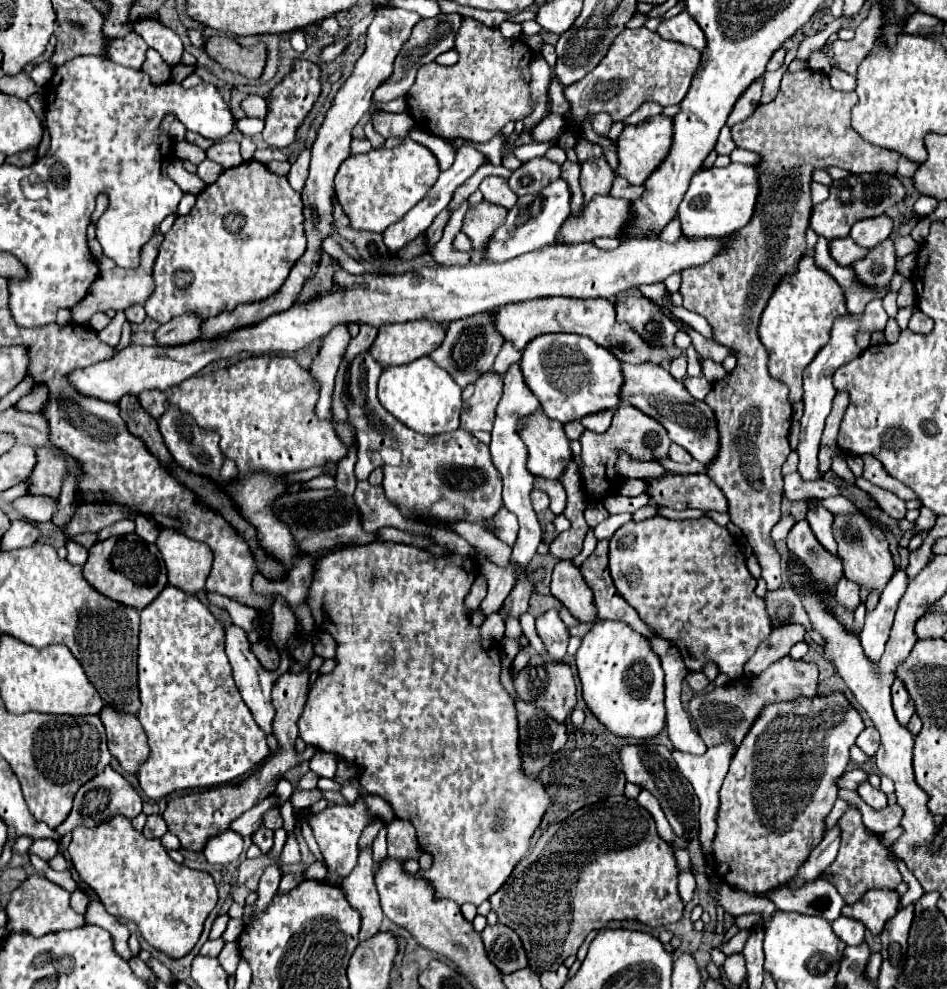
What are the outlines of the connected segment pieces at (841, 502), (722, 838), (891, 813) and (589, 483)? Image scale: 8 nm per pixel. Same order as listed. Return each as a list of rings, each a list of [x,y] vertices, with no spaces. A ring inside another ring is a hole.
[[[831,496],[829,500],[823,500],[821,502],[825,508],[829,508],[829,512],[833,514],[843,514],[843,516],[849,516],[849,514],[861,514],[861,510],[845,496]]]
[[[831,692],[827,696],[817,696],[817,698],[801,698],[795,702],[785,702],[785,704],[771,704],[765,708],[765,712],[757,718],[757,722],[753,724],[753,728],[749,730],[749,734],[745,736],[745,740],[741,742],[739,750],[733,754],[729,772],[723,780],[721,792],[719,792],[719,812],[717,812],[717,832],[715,832],[715,840],[713,840],[713,860],[715,860],[715,876],[729,884],[735,890],[753,894],[753,896],[761,896],[765,892],[771,892],[775,888],[787,886],[795,880],[799,868],[805,864],[805,860],[809,858],[811,850],[823,840],[827,826],[825,826],[825,818],[829,816],[835,800],[837,800],[837,780],[845,774],[847,762],[849,762],[849,748],[855,744],[855,738],[859,736],[859,732],[865,728],[861,716],[853,710],[853,706],[847,702],[847,698],[841,692]]]
[[[855,796],[853,802],[861,810],[863,820],[865,820],[865,826],[871,828],[871,830],[875,830],[877,834],[885,834],[885,832],[893,830],[895,826],[899,826],[899,822],[901,822],[903,812],[901,812],[901,806],[899,804],[887,806],[883,810],[871,810],[859,796]]]
[[[619,404],[615,410],[613,422],[607,432],[595,434],[585,430],[579,438],[581,442],[581,480],[585,484],[585,498],[589,502],[601,502],[611,494],[619,492],[621,476],[617,476],[615,464],[617,464],[617,454],[625,452],[633,460],[661,460],[669,456],[669,446],[671,440],[667,436],[667,430],[641,410],[629,406],[629,404]]]

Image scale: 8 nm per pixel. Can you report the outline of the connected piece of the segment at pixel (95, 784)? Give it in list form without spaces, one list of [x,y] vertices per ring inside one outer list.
[[[107,766],[99,776],[95,776],[93,780],[89,780],[85,786],[81,786],[75,794],[73,800],[73,810],[67,816],[67,820],[63,824],[59,824],[55,828],[55,832],[59,836],[65,836],[69,832],[73,832],[77,826],[99,826],[105,820],[111,820],[117,814],[127,816],[129,820],[135,818],[141,812],[141,796],[133,790],[133,786],[119,774],[115,772],[111,766]]]

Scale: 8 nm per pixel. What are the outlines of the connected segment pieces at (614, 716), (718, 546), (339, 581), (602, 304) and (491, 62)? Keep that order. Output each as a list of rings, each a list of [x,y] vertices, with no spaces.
[[[597,620],[575,654],[583,698],[589,710],[617,736],[651,738],[665,726],[663,668],[651,644],[629,624]]]
[[[653,516],[653,518],[647,518],[643,522],[627,522],[623,524],[609,540],[609,570],[611,570],[611,578],[615,582],[615,588],[617,592],[639,612],[639,616],[659,634],[663,636],[665,640],[671,640],[681,656],[683,656],[683,662],[687,666],[687,670],[695,670],[699,672],[703,668],[703,664],[707,660],[715,662],[719,672],[727,674],[731,680],[735,680],[737,676],[743,674],[743,666],[745,662],[755,654],[757,646],[771,634],[773,630],[773,624],[769,620],[769,614],[767,614],[767,608],[765,608],[765,600],[759,598],[755,594],[755,578],[749,574],[747,566],[745,566],[745,556],[737,544],[737,540],[733,538],[733,544],[731,544],[731,538],[727,536],[727,530],[721,528],[719,524],[715,524],[711,518],[699,518],[699,520],[667,520],[663,516]]]
[[[371,542],[367,546],[355,546],[355,548],[339,548],[335,552],[329,552],[317,562],[317,576],[313,578],[313,584],[309,588],[309,606],[313,610],[313,618],[317,628],[327,630],[335,642],[337,642],[337,666],[329,674],[321,674],[311,690],[305,704],[305,710],[301,718],[297,720],[299,736],[325,752],[331,752],[335,756],[341,756],[357,766],[363,764],[365,772],[361,776],[363,790],[371,794],[379,794],[383,800],[387,800],[395,812],[397,818],[409,820],[417,830],[417,840],[423,852],[433,854],[433,866],[423,874],[423,878],[431,880],[435,886],[435,894],[439,898],[449,898],[457,904],[471,902],[479,906],[483,900],[487,900],[497,888],[503,886],[503,882],[509,878],[513,868],[521,858],[527,856],[529,838],[537,830],[541,816],[551,804],[551,798],[547,796],[543,784],[539,780],[531,780],[521,772],[521,758],[517,748],[517,714],[515,704],[511,696],[505,692],[501,680],[499,680],[499,650],[501,644],[495,640],[485,640],[479,636],[479,628],[469,624],[463,600],[477,576],[477,562],[473,556],[457,556],[447,554],[445,558],[433,558],[427,552],[419,552],[415,546],[409,544],[397,544],[397,542]]]
[[[545,298],[545,300],[525,300],[525,304],[507,304],[505,308],[493,310],[493,324],[497,332],[501,332],[503,340],[513,340],[517,348],[525,348],[529,340],[547,332],[573,332],[581,336],[589,336],[603,348],[611,350],[621,362],[653,362],[665,364],[665,360],[673,360],[681,354],[681,350],[673,348],[669,352],[661,348],[649,348],[639,334],[635,334],[627,324],[619,324],[615,320],[615,306],[609,300],[565,300],[565,298]]]
[[[463,18],[455,36],[455,49],[459,53],[457,64],[441,66],[429,62],[419,68],[417,80],[407,92],[407,110],[415,124],[425,132],[439,138],[465,138],[475,144],[489,142],[509,120],[523,120],[531,112],[529,92],[529,62],[533,58],[531,48],[523,40],[507,40],[497,28],[489,28],[473,18]]]

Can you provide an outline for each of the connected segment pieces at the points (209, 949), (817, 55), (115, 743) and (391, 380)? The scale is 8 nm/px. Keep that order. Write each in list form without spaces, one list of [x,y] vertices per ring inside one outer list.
[[[219,938],[219,940],[207,940],[205,944],[203,944],[203,948],[201,948],[201,956],[209,956],[209,958],[215,958],[219,952],[221,952],[221,948],[223,948],[223,940]]]
[[[821,50],[815,51],[808,59],[809,68],[829,74],[831,65]]]
[[[105,706],[99,712],[99,718],[107,730],[109,752],[119,760],[125,772],[135,774],[139,768],[137,764],[141,764],[141,760],[149,754],[147,736],[139,720],[133,714],[119,712],[111,706]]]
[[[429,356],[417,358],[415,362],[405,366],[393,366],[383,370],[379,378],[379,402],[407,428],[425,436],[437,436],[459,428],[459,414],[463,404],[461,386],[451,380],[449,372],[433,364]]]

